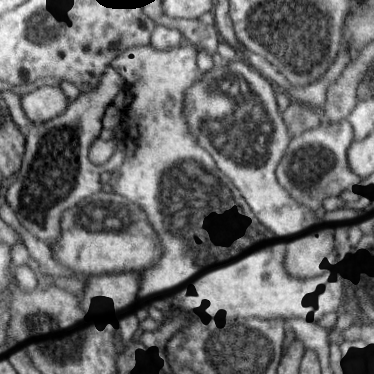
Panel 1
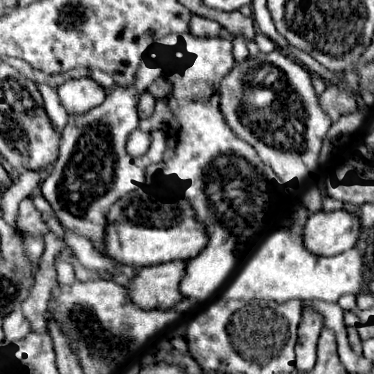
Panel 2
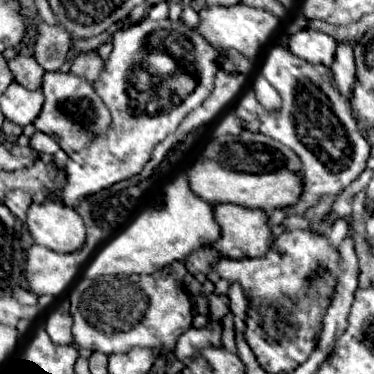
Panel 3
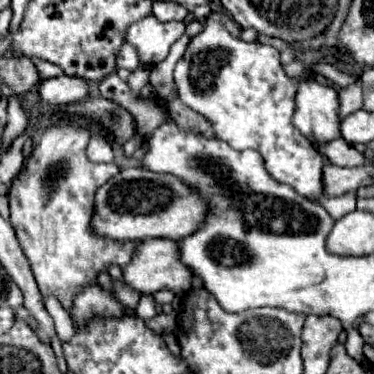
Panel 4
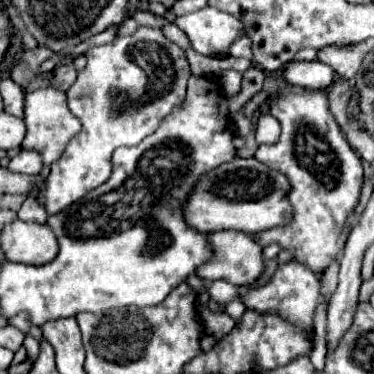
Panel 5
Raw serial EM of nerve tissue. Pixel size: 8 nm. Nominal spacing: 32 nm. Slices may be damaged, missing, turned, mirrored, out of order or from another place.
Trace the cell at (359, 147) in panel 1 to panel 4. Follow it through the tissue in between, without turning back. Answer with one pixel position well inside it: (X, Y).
(362, 127)

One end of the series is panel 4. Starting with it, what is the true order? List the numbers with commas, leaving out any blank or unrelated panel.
4, 5, 3, 2, 1

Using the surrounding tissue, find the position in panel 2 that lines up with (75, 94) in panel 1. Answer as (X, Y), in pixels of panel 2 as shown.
(110, 84)

